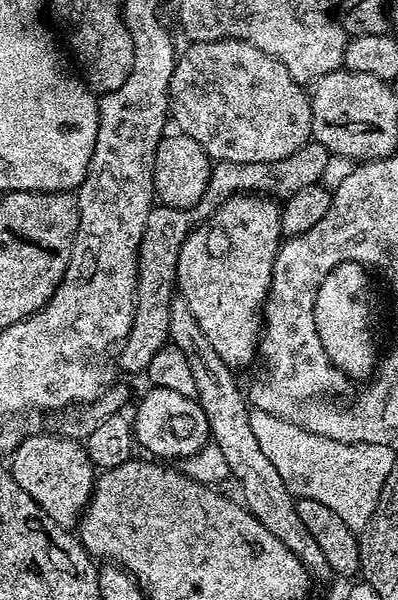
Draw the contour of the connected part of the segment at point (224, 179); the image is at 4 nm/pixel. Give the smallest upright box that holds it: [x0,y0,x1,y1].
[194,142,329,218]

